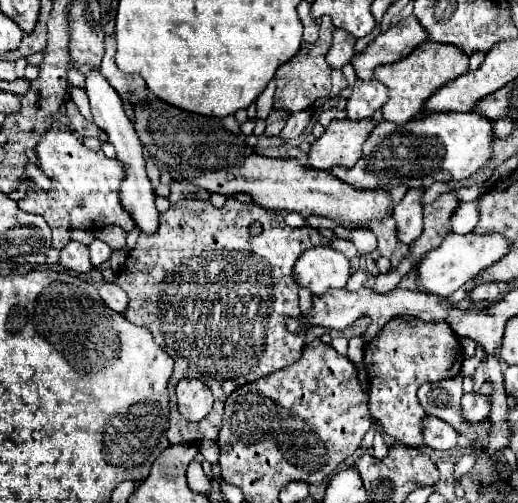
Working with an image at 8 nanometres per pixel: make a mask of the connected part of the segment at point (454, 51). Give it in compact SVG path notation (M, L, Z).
M424 41L420 43L408 57L390 63L390 65L382 65L374 69L374 79L382 81L388 87L388 103L382 107L382 115L386 121L396 123L396 125L404 125L408 123L424 105L424 101L444 83L456 79L458 75L468 71L468 55L464 55L464 51L460 51L458 47L452 47L448 43L432 43L432 41Z

